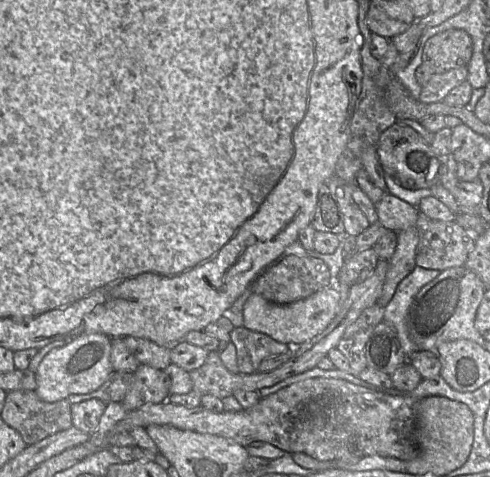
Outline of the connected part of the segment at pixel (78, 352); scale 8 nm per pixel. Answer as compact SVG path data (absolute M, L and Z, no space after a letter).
M90 334L50 351L36 371L35 392L38 397L53 403L70 395L87 394L100 388L114 372L111 364L112 345L113 338L104 334Z

